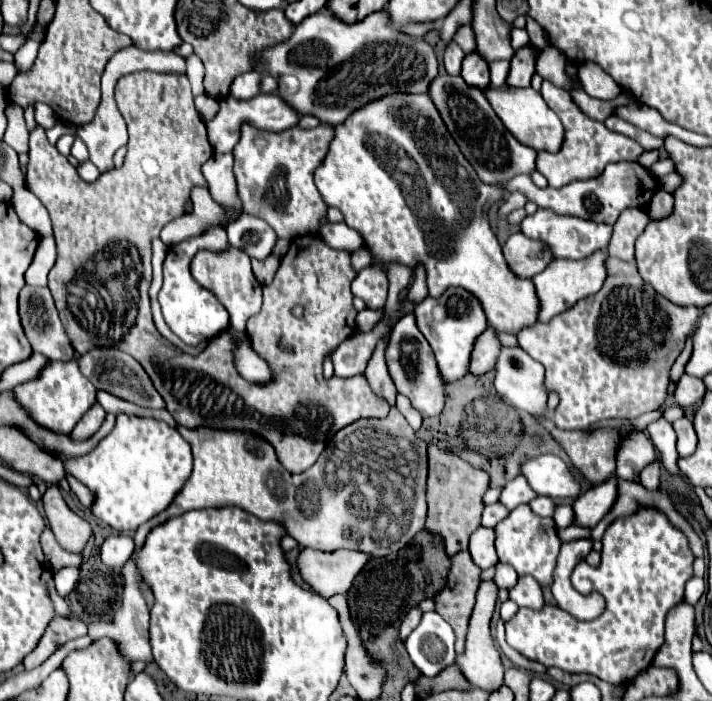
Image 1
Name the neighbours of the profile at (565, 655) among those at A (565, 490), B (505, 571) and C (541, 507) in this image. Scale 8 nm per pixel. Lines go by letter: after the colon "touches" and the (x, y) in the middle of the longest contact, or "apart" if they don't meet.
A: apart
B: apart
C: apart

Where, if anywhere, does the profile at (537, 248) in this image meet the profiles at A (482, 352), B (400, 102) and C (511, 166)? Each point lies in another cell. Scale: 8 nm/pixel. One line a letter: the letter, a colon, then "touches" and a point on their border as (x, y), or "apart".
A: apart
B: touches (510, 268)
C: apart

